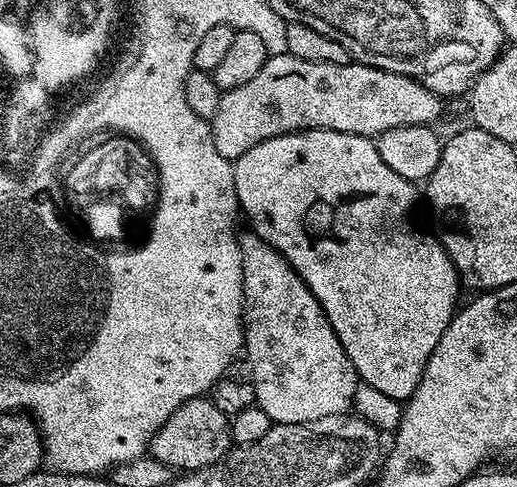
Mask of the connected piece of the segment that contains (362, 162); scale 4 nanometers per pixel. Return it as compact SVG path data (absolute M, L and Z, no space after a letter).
M293 131L291 135L277 135L268 141L260 141L248 153L233 160L234 180L236 181L236 197L243 216L250 218L253 234L259 235L269 247L276 248L292 265L292 269L302 278L304 285L320 301L336 337L340 337L340 345L344 345L344 353L348 353L348 361L356 369L361 382L372 385L372 389L380 389L380 393L399 401L409 399L416 389L420 377L424 373L424 365L428 365L428 357L432 357L432 349L436 349L436 341L448 329L454 312L459 306L458 287L460 280L458 270L452 265L448 253L433 234L421 235L410 224L410 214L414 211L414 202L418 195L414 192L415 184L411 180L400 177L393 169L388 169L380 157L377 146L365 135L340 133L339 131Z

